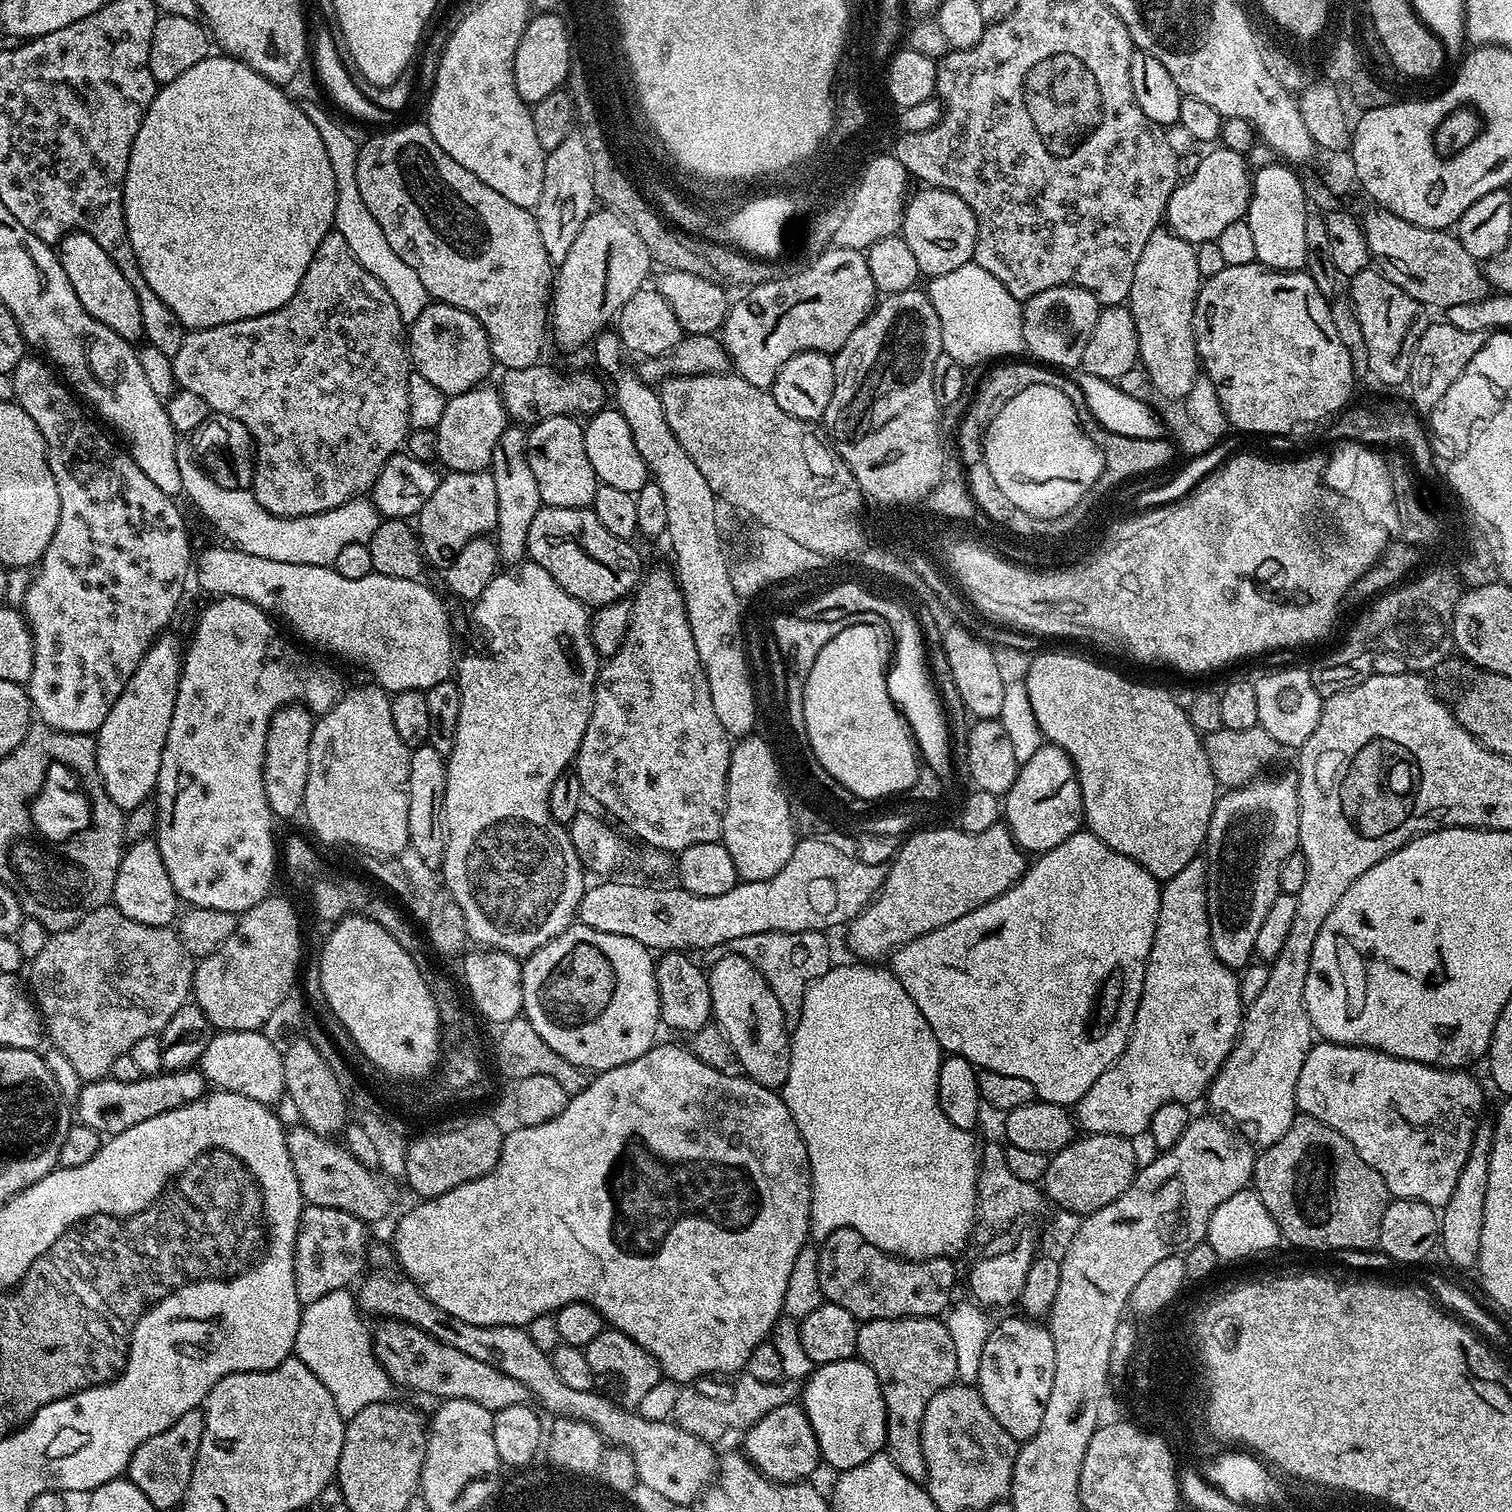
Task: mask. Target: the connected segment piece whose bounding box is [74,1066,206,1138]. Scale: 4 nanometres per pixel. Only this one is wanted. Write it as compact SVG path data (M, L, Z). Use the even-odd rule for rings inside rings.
M196 1066L163 1071L158 1076L141 1076L134 1082L114 1082L111 1078L90 1080L81 1087L78 1098L74 1101L74 1116L90 1130L111 1138L130 1130L130 1126L138 1126L138 1122L146 1122L146 1118L158 1118L158 1114L166 1114L166 1110L178 1110L178 1106L186 1106L190 1102L200 1100L205 1094L206 1081Z

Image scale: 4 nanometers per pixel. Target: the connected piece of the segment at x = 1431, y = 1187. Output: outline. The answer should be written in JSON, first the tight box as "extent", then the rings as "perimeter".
{"extent":[1296,1043,1484,1210],"perimeter":[[[1313,1043],[1310,1054],[1306,1054],[1306,1062],[1302,1062],[1302,1074],[1298,1074],[1298,1086],[1296,1087],[1296,1106],[1305,1116],[1318,1118],[1318,1122],[1326,1122],[1354,1150],[1358,1150],[1358,1158],[1366,1162],[1366,1166],[1374,1166],[1378,1174],[1382,1174],[1382,1182],[1386,1182],[1389,1197],[1397,1200],[1417,1200],[1423,1204],[1428,1204],[1437,1210],[1443,1209],[1446,1202],[1450,1202],[1450,1194],[1454,1194],[1454,1186],[1458,1186],[1458,1174],[1462,1174],[1462,1166],[1466,1166],[1466,1158],[1470,1154],[1470,1146],[1474,1142],[1476,1127],[1482,1123],[1480,1116],[1484,1112],[1484,1092],[1480,1089],[1480,1084],[1471,1076],[1471,1071],[1457,1070],[1455,1068],[1438,1068],[1434,1064],[1423,1064],[1413,1060],[1403,1060],[1394,1058],[1390,1054],[1381,1052],[1378,1048],[1355,1048],[1353,1044],[1333,1044]]]}

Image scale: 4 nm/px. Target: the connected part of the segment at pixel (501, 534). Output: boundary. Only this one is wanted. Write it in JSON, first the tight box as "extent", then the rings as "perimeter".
{"extent":[490,426,542,566],"perimeter":[[[509,426],[498,434],[490,471],[498,493],[498,522],[494,529],[496,549],[505,565],[515,566],[525,559],[528,547],[526,534],[530,534],[530,522],[542,507],[538,494],[538,481],[530,471],[528,461],[528,432],[520,426]]]}

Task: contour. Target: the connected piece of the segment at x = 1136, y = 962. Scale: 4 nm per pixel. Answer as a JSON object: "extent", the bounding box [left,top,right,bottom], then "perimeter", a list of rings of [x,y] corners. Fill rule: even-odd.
{"extent":[890,830,1162,1106],"perimeter":[[[1087,830],[1076,832],[1066,838],[1066,842],[1054,846],[1054,850],[1041,852],[1033,860],[1036,861],[1033,864],[1031,861],[1025,867],[1024,875],[1018,883],[998,894],[998,898],[897,948],[890,957],[890,970],[898,978],[898,982],[902,982],[902,990],[906,990],[910,998],[914,998],[914,1006],[922,1010],[926,1022],[930,1022],[930,1030],[934,1030],[934,1038],[938,1038],[945,1053],[966,1058],[978,1070],[994,1070],[994,1074],[1011,1074],[1013,1078],[1022,1078],[1036,1088],[1036,1095],[1041,1100],[1075,1106],[1086,1094],[1086,1090],[1090,1090],[1090,1086],[1094,1086],[1094,1082],[1098,1082],[1098,1078],[1102,1078],[1102,1074],[1106,1074],[1106,1070],[1115,1064],[1126,1050],[1128,1039],[1132,1037],[1134,1018],[1144,989],[1144,971],[1158,922],[1162,884],[1141,864],[1106,846],[1106,842]]]}

